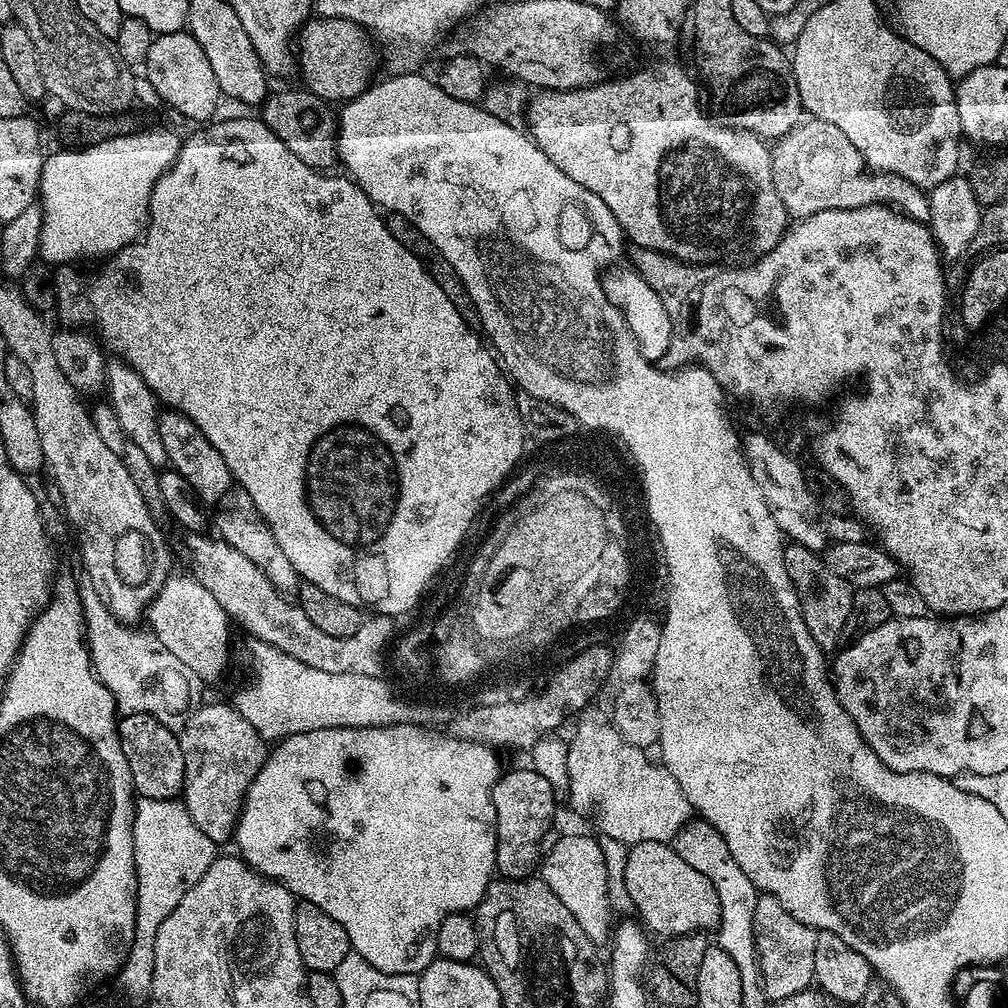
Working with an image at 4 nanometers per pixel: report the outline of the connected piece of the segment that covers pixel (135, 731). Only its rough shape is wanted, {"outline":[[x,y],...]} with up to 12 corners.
{"outline":[[150,714],[119,717],[132,791],[175,800],[184,791],[180,737]]}

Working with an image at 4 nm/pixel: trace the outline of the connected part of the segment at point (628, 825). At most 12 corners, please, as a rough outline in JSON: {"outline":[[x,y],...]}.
{"outline":[[593,702],[568,740],[566,796],[603,836],[673,841],[682,786]]}

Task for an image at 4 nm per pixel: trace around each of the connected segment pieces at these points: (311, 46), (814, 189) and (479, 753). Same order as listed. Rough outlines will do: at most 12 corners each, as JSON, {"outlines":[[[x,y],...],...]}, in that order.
{"outlines":[[[327,16],[298,33],[303,87],[347,102],[373,83],[373,37]],[[805,119],[775,141],[792,218],[886,204],[915,217],[925,189],[873,174],[838,126]],[[285,736],[240,859],[395,976],[496,872],[497,749]]]}

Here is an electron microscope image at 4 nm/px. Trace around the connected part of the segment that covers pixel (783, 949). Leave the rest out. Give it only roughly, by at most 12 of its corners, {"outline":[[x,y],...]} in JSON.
{"outline":[[760,894],[753,930],[775,1002],[809,991],[817,929]]}

